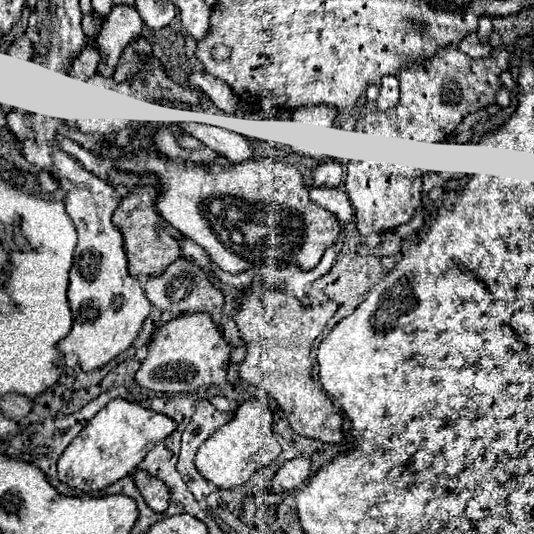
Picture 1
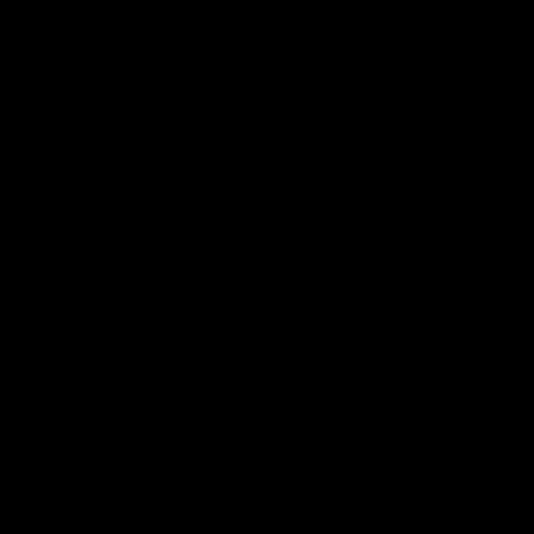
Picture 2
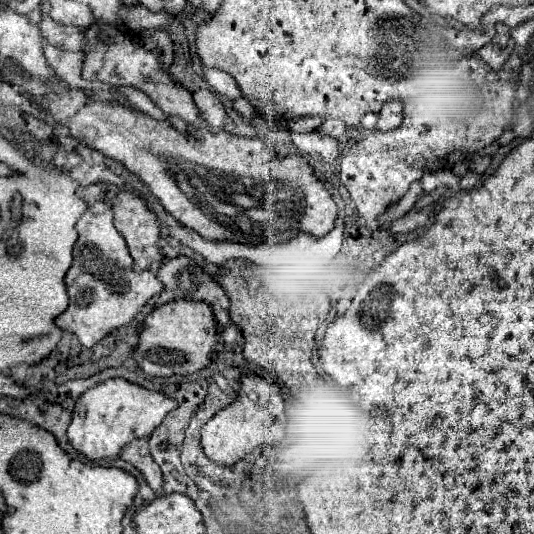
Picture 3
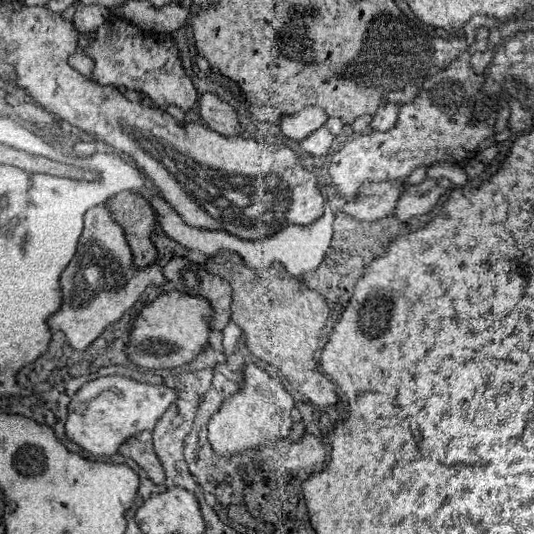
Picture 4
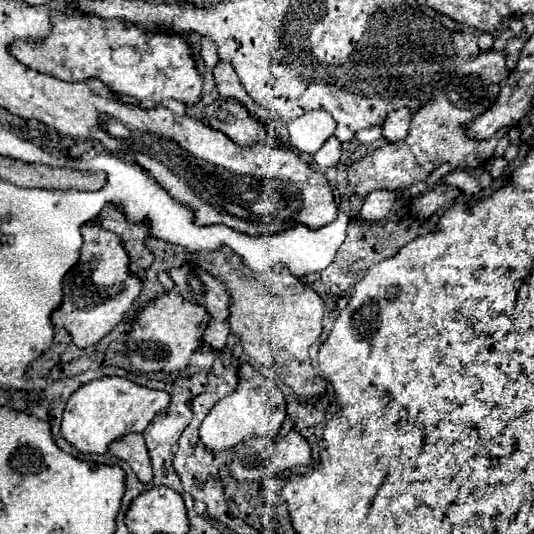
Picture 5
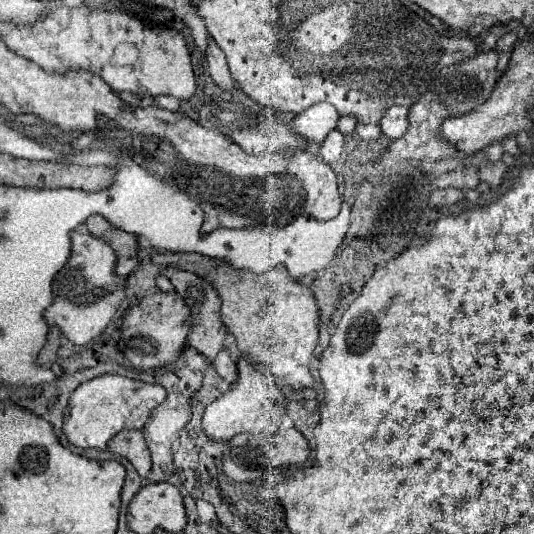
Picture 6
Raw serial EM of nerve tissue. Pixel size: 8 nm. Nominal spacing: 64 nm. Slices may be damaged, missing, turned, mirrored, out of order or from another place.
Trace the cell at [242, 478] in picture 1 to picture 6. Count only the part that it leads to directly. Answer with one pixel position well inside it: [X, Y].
[255, 405]

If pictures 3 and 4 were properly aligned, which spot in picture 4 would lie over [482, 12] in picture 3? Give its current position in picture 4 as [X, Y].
[463, 19]

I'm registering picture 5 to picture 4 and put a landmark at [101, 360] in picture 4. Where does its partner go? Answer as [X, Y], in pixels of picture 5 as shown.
[105, 360]

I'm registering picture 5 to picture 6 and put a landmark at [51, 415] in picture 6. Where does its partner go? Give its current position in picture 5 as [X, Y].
[49, 415]

